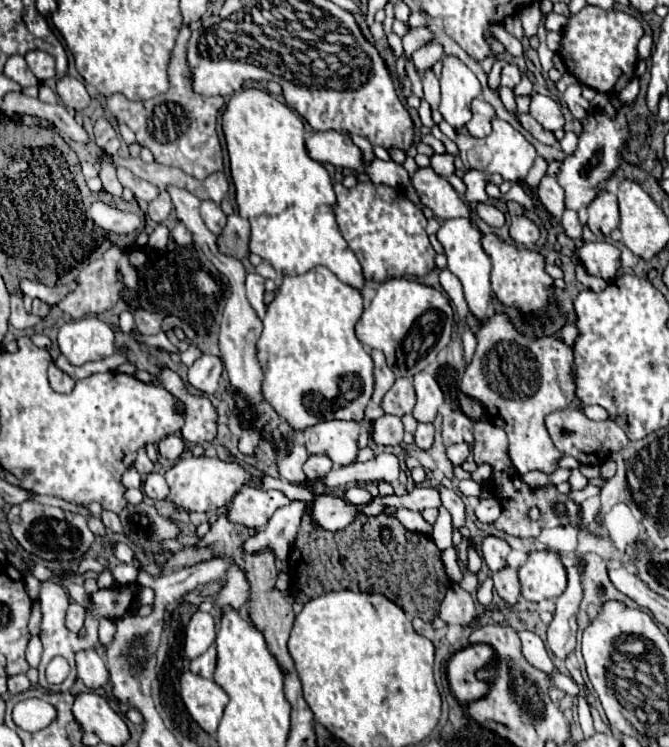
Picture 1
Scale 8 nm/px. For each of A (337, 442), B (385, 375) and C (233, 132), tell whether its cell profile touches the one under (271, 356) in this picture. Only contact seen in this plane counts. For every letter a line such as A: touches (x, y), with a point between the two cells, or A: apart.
A: touches (333, 420)
B: touches (373, 374)
C: touches (332, 272)

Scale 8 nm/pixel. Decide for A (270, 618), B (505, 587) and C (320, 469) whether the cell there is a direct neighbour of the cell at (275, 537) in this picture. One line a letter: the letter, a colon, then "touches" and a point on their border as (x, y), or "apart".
A: touches (259, 553)
B: apart
C: apart

